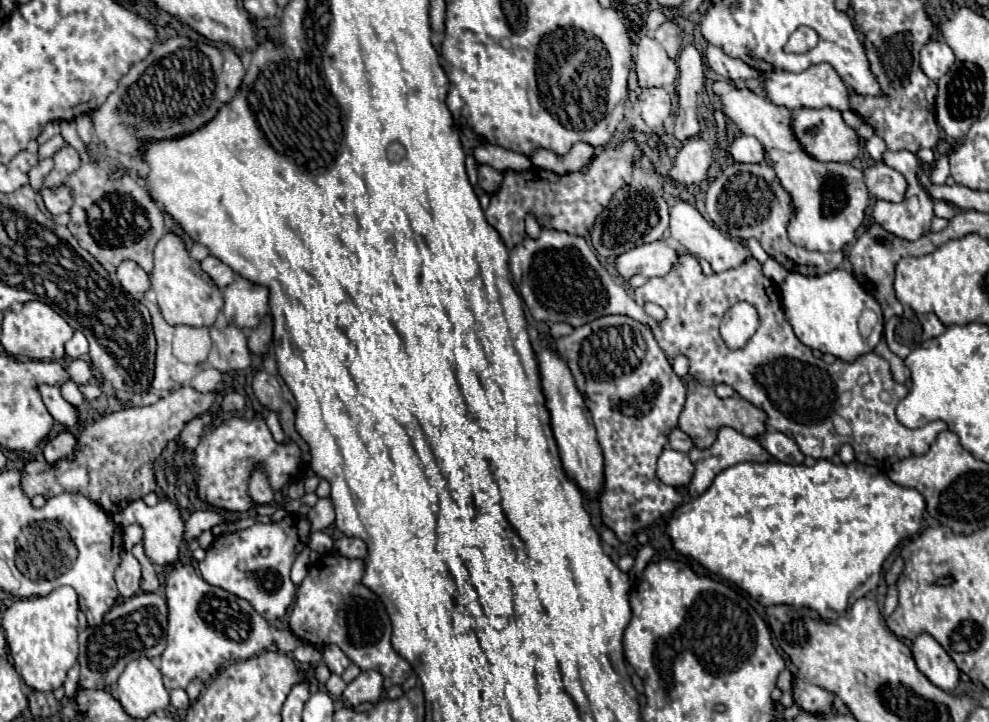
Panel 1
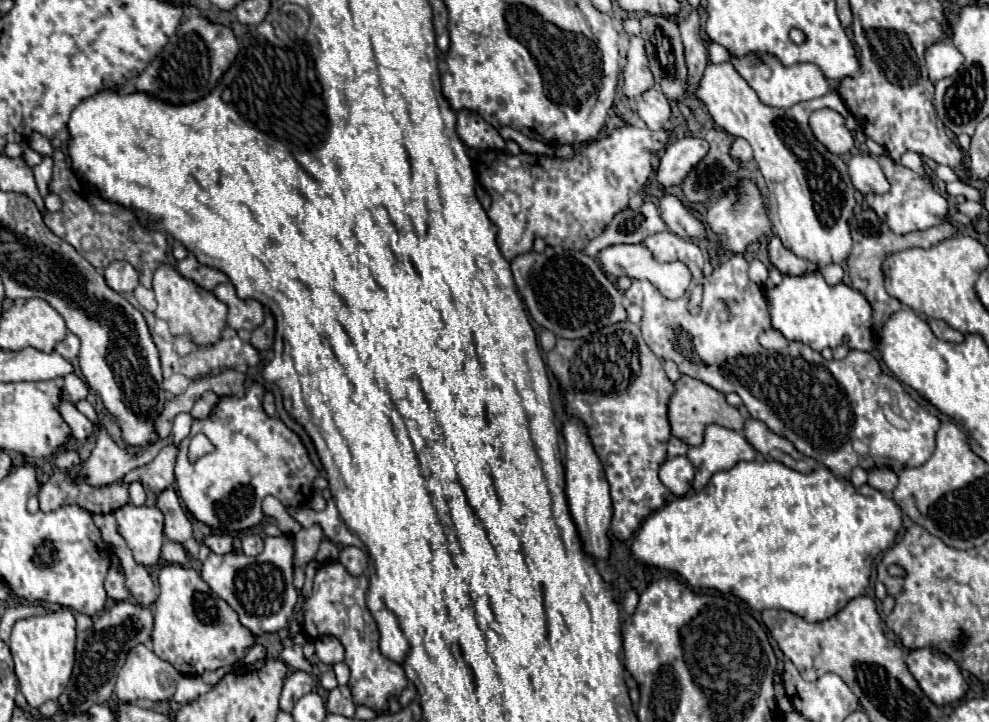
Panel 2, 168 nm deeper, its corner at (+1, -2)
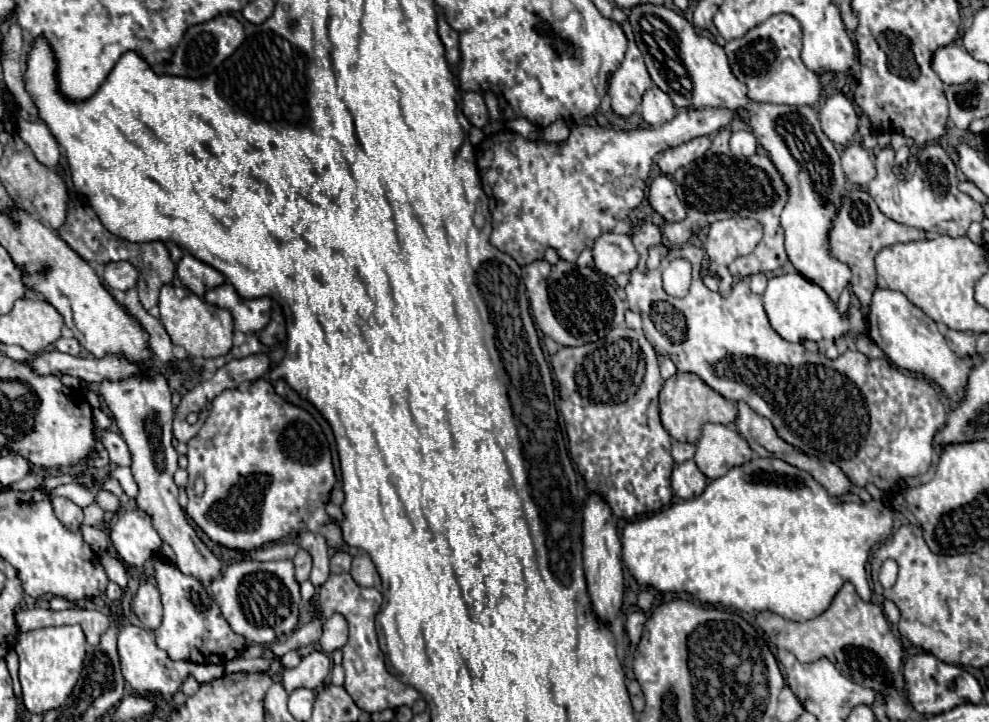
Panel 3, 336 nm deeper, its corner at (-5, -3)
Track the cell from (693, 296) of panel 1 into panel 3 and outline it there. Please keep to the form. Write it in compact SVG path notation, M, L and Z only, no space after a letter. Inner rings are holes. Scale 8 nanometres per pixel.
M646 222L640 232L632 236L632 242L640 252L640 264L630 272L630 282L624 292L636 294L636 306L644 322L644 336L656 354L664 354L676 364L678 372L692 372L700 376L710 388L732 402L744 400L754 412L766 416L774 424L782 440L800 448L812 458L834 462L842 468L848 480L866 480L866 468L872 472L876 466L874 472L878 472L878 488L888 496L902 488L904 478L924 474L930 468L936 448L934 434L946 424L946 412L936 390L926 380L892 370L890 362L886 364L886 358L874 360L858 350L846 350L838 358L830 360L822 352L810 352L802 344L792 344L780 338L766 318L762 296L750 290L748 278L740 278L728 296L712 292L702 284L700 268L704 250L694 244L668 248L668 254L662 258L660 266L650 270L646 266L648 248L662 244L662 234L652 222ZM674 256L682 256L692 264L692 286L686 298L668 296L662 288L662 270L670 264L670 260L674 260ZM872 448L876 448L876 454L870 452Z

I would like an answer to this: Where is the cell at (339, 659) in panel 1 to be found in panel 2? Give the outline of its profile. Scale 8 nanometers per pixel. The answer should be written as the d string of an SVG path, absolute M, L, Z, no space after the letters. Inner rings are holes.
M324 635L314 639L314 647L316 647L318 659L326 665L334 665L344 659L344 647L334 635Z

